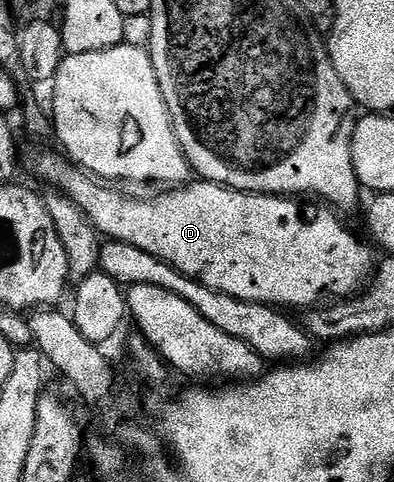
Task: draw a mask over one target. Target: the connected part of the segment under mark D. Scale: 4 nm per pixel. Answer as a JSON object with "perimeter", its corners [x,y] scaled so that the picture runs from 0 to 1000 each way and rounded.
{"perimeter":[[[117,317],[104,326],[104,363],[223,448],[246,485],[287,500],[330,504],[543,604],[563,604],[574,612],[650,624],[665,633],[734,633],[741,641],[782,645],[845,620],[891,620],[906,614],[947,573],[947,510],[931,498],[911,500],[883,477],[881,463],[863,452],[871,448],[850,432],[769,434],[751,419],[759,415],[731,405],[617,400],[515,371],[429,390],[419,398],[426,402],[398,417],[343,417],[340,411],[302,400],[294,394],[302,390],[256,380],[185,340],[170,324],[142,317]]]}

